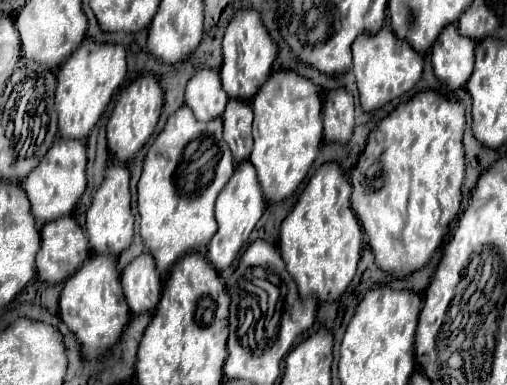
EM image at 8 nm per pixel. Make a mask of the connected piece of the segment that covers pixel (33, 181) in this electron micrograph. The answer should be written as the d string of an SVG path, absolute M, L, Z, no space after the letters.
M56 140L48 150L46 158L30 172L30 176L22 182L22 188L28 194L32 214L40 222L52 222L62 216L70 216L76 202L86 190L86 144L84 142L66 142Z

